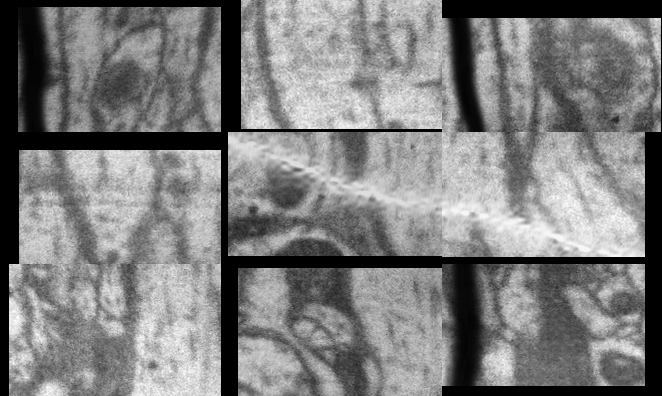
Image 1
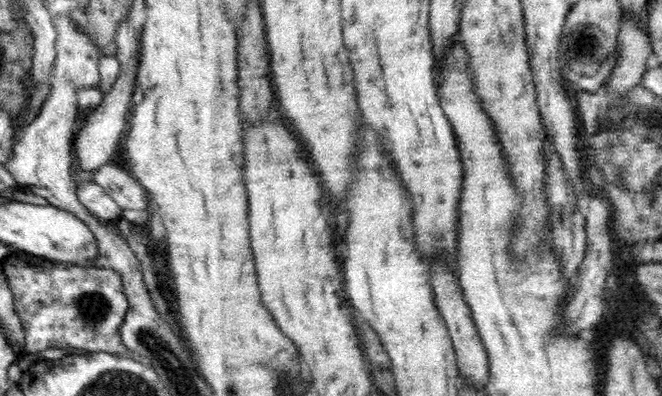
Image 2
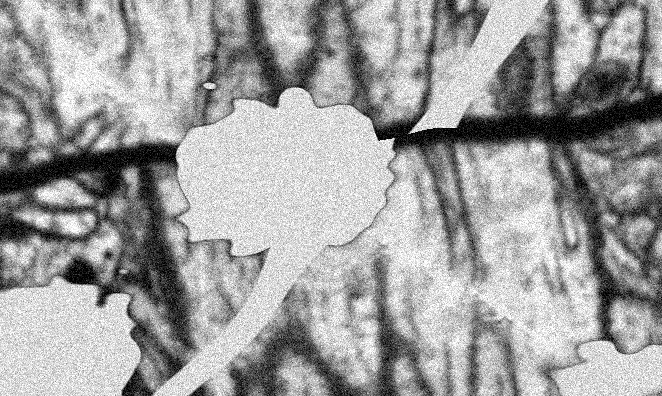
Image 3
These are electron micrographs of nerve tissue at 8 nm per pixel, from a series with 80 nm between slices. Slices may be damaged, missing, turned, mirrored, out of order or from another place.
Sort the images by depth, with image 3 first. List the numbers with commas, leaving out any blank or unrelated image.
3, 2, 1

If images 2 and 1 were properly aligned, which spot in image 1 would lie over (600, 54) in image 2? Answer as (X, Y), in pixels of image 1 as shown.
(134, 92)

